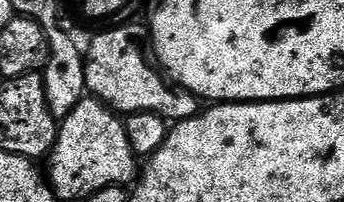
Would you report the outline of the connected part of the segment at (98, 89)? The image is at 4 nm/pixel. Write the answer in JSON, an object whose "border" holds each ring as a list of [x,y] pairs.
{"border":[[[125,24],[122,28],[109,28],[106,32],[96,33],[88,52],[84,53],[85,87],[88,95],[125,116],[136,112],[154,112],[164,116],[169,122],[196,116],[199,111],[199,97],[186,88],[170,83],[162,69],[154,66],[151,60],[149,65],[145,55],[150,55],[151,52],[150,36],[150,29],[141,24]]]}

